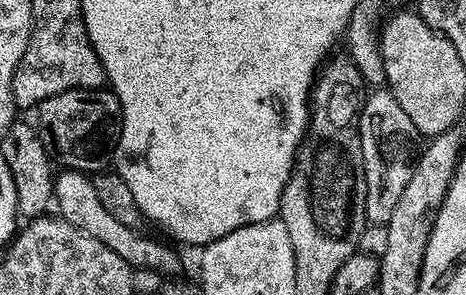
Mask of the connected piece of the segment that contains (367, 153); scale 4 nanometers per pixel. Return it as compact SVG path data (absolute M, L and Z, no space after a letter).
M380 87L369 93L372 94L363 98L358 114L358 132L366 179L364 216L373 225L387 225L390 215L394 215L394 207L398 207L398 199L402 199L402 191L406 191L406 183L410 183L414 162L422 145L414 123L410 123L410 115L402 111L398 99L394 99L391 91Z

